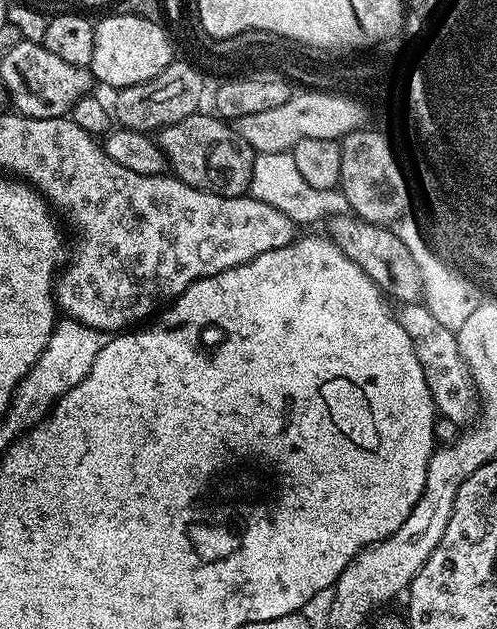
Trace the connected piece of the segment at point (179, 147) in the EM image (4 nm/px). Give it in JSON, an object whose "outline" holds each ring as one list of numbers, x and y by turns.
{"outline":[[198,111,187,115,187,119,179,119,179,123,171,123,160,129,155,140,163,151,166,166,171,170,172,176,208,193,224,197,244,197,249,193,255,154,253,148,242,137,238,137,232,128,225,129,225,125,226,122,212,112]]}

